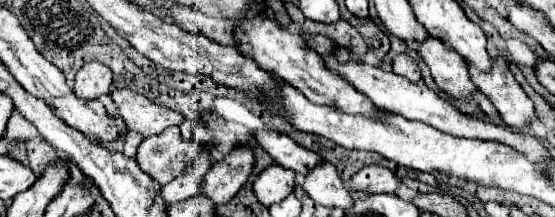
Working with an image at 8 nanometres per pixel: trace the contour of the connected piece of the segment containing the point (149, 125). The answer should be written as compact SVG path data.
M114 90L112 100L116 102L118 114L124 120L124 124L130 130L140 132L144 138L154 136L170 126L178 126L182 136L190 140L194 128L198 126L196 120L190 120L180 112L158 106L134 90Z

